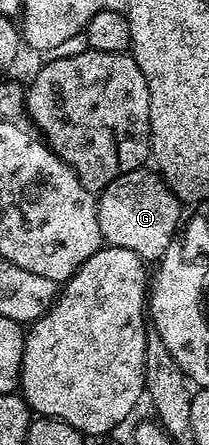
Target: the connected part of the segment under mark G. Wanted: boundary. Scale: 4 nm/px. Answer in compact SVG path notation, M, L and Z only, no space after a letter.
M143 166L128 174L120 174L120 178L108 182L108 186L97 193L98 221L102 239L109 247L132 250L132 254L136 254L144 262L157 262L175 243L184 208L176 193L167 186L161 175L154 170L149 172L148 169L149 167Z

